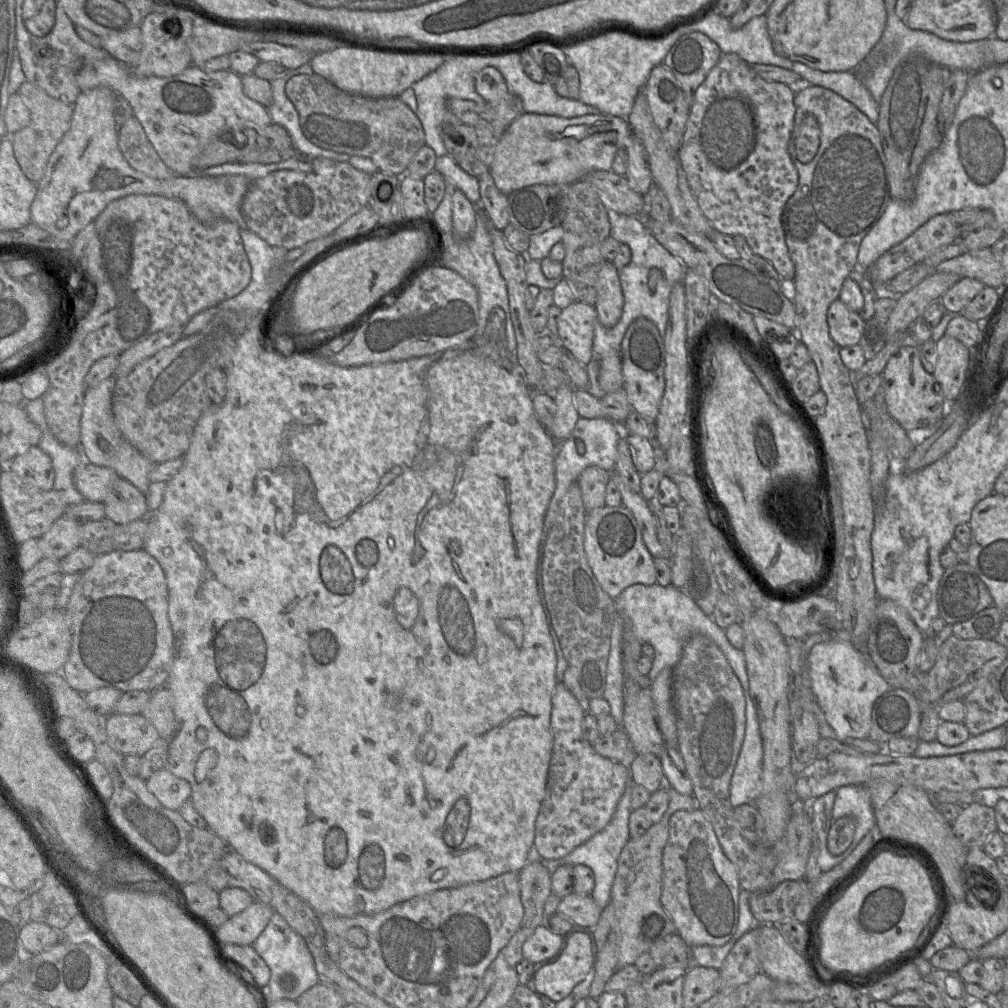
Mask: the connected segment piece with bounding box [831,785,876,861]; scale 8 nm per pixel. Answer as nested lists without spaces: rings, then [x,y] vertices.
[[[847,785],[836,790],[836,798],[832,811],[831,824],[844,816],[856,819],[856,829],[848,853],[844,861],[854,850],[864,836],[876,830],[876,820],[871,799],[864,786]]]

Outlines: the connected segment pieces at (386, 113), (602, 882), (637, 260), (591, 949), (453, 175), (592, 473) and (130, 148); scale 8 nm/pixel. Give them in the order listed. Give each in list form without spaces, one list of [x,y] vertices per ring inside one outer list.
[[[315,73],[293,76],[285,85],[285,93],[299,114],[300,127],[307,140],[325,150],[367,157],[384,173],[407,174],[409,163],[425,144],[424,130],[419,118],[399,97],[367,98],[347,93]]]
[[[630,774],[630,781],[627,784],[626,789],[617,804],[614,815],[611,821],[603,830],[595,834],[582,845],[576,847],[571,853],[560,860],[541,860],[551,870],[551,873],[552,869],[558,865],[567,865],[572,867],[577,864],[583,864],[590,867],[595,876],[595,886],[591,893],[591,896],[593,897],[597,905],[601,908],[601,910],[603,910],[608,905],[608,903],[611,902],[611,889],[618,867],[618,858],[622,849],[630,839],[628,823],[629,816],[632,811],[631,794],[634,785],[636,784],[633,783]]]
[[[608,210],[607,214],[611,235],[620,243],[630,247],[632,258],[628,265],[618,270],[624,295],[624,309],[620,321],[613,328],[606,328],[599,321],[595,325],[593,354],[587,366],[590,379],[587,390],[597,398],[602,398],[607,394],[598,381],[600,362],[607,354],[620,353],[625,333],[636,318],[646,317],[652,320],[658,327],[662,338],[665,338],[671,291],[674,285],[683,282],[688,270],[675,255],[659,243],[638,216],[623,215],[613,210]]]
[[[572,929],[568,935],[561,935],[567,936],[561,959],[534,973],[537,992],[555,1003],[571,994],[595,966],[596,942],[591,935],[593,929]]]
[[[448,154],[436,157],[434,170],[442,175],[446,184],[462,191],[472,203],[479,202],[478,179],[465,172]]]
[[[589,466],[581,472],[578,484],[587,512],[605,505],[606,486],[610,479],[611,473],[598,466]]]
[[[134,115],[118,129],[118,146],[127,163],[136,171],[161,180],[175,176],[163,163]]]

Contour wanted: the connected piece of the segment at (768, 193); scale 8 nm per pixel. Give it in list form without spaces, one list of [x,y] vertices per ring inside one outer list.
[[[734,53],[722,54],[697,88],[678,156],[692,193],[703,214],[718,232],[743,236],[750,247],[767,259],[781,280],[792,281],[795,265],[781,223],[782,211],[797,189],[798,171],[789,153],[795,120],[795,95],[789,85],[761,78]]]

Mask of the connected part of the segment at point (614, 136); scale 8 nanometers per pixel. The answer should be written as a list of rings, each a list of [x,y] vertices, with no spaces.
[[[523,112],[500,137],[490,165],[490,173],[496,187],[509,195],[517,189],[536,184],[569,185],[584,179],[595,170],[610,170],[616,153],[625,149],[632,129],[626,118],[605,114],[586,114],[575,118],[563,118]]]

